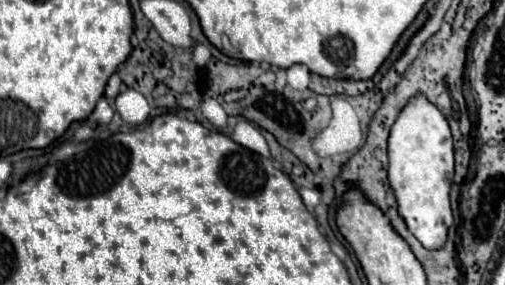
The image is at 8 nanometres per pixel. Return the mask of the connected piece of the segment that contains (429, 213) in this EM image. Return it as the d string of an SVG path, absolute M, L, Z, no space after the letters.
M417 93L399 113L389 135L389 183L395 191L399 213L405 219L409 231L423 243L427 249L439 249L447 241L447 229L453 223L449 189L453 179L453 137L449 123L441 109L433 105L423 93Z

